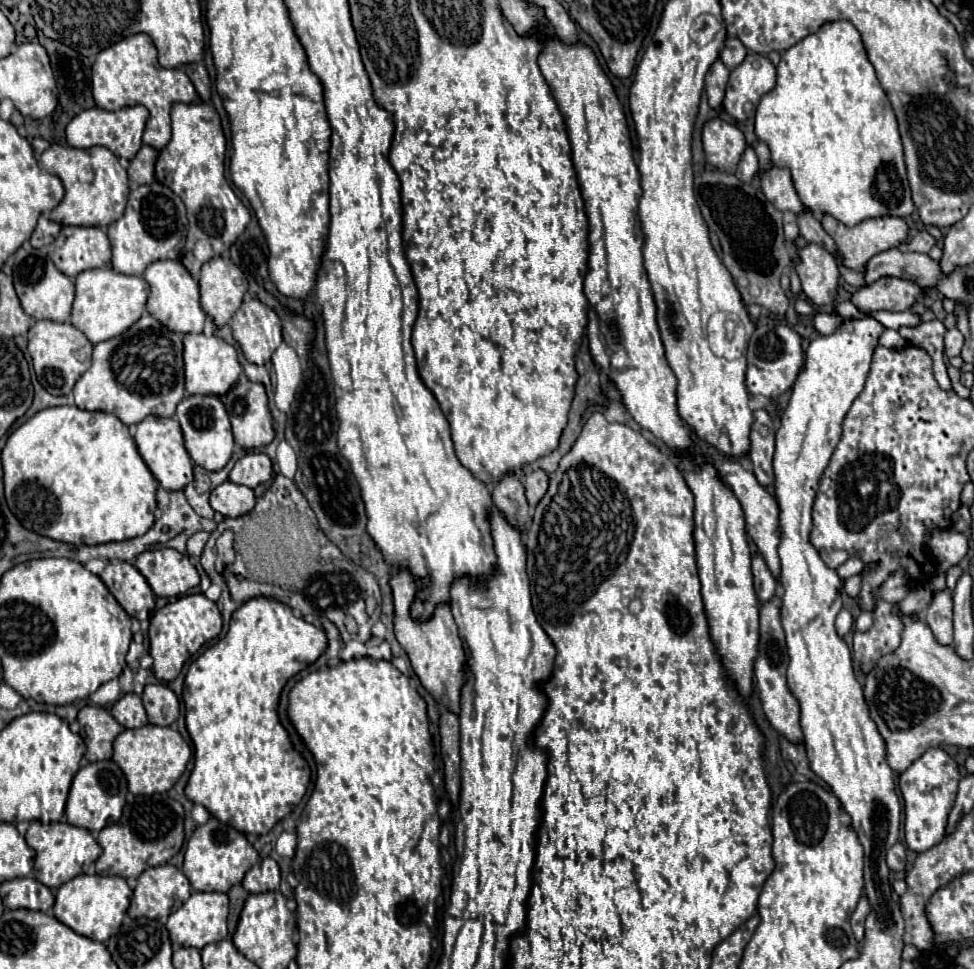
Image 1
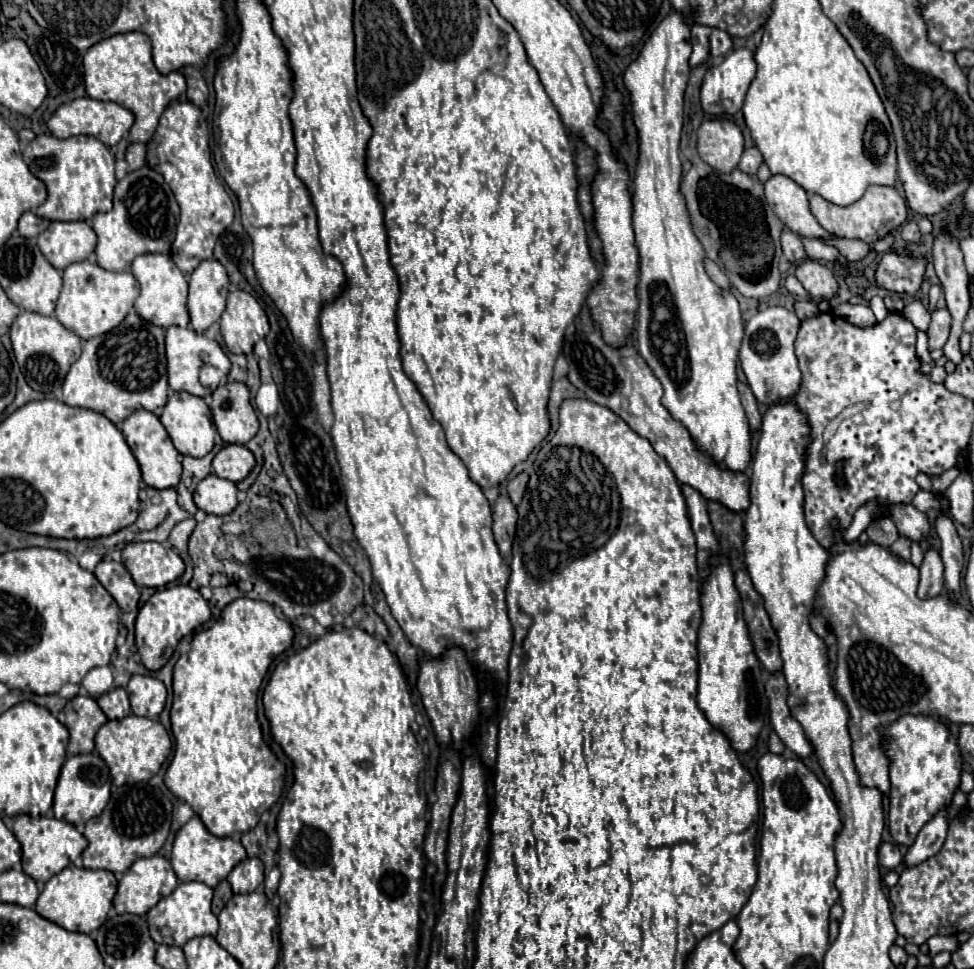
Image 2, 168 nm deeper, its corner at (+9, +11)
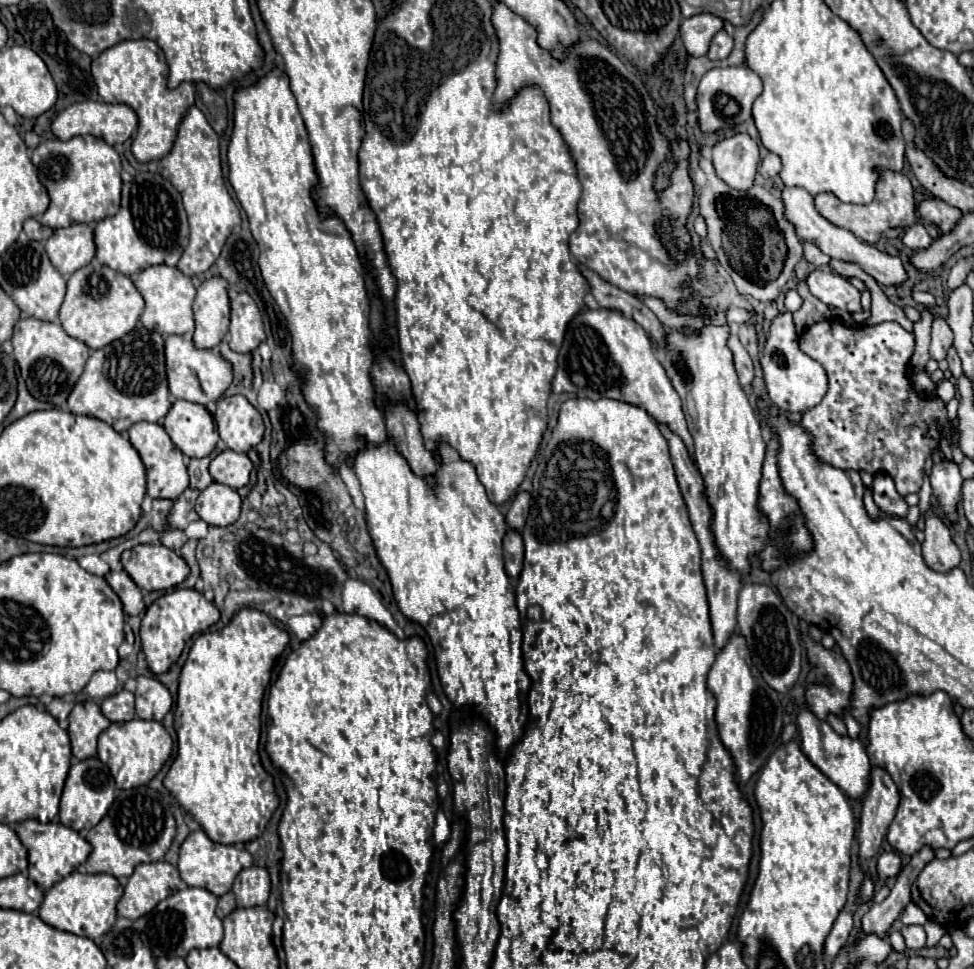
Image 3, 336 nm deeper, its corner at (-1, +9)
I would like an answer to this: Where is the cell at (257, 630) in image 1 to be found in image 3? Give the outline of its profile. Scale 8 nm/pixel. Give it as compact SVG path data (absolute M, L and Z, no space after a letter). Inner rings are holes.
M242 608L228 626L220 632L200 634L188 654L180 672L178 702L174 712L174 728L178 734L178 754L172 762L164 786L176 796L176 800L196 818L204 832L222 844L244 844L262 834L279 806L274 788L274 778L260 762L260 774L256 762L260 760L260 710L264 690L270 684L272 666L276 658L288 646L290 636L280 628L266 612L254 608Z

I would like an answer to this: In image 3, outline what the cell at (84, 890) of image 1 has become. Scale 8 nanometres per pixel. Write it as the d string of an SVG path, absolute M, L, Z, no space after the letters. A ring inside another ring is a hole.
M74 870L46 892L46 898L40 906L40 918L58 930L96 940L114 926L116 904L122 898L122 892L124 890L118 878L112 874L80 874Z

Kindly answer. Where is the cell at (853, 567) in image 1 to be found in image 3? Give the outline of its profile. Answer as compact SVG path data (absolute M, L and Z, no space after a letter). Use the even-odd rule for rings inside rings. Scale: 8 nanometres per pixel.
M876 474L874 476L874 490L872 490L872 494L874 494L874 502L876 502L876 506L882 510L882 512L886 512L886 514L890 514L892 512L892 516L894 518L906 518L908 516L908 504L906 504L906 500L896 492L896 488L894 488L894 482L892 482L892 478L888 476L888 474Z

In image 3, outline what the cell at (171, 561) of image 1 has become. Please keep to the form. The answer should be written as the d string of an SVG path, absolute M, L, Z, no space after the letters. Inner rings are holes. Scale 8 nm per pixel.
M140 544L124 550L122 564L130 578L148 592L178 586L190 574L184 558L162 544Z

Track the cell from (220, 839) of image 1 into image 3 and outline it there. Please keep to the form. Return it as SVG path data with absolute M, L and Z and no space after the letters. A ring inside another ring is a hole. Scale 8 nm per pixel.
M200 828L196 832L190 832L190 836L184 840L182 848L180 848L180 860L178 860L178 870L180 870L180 878L188 884L188 886L200 886L210 890L216 896L226 894L232 884L234 878L238 876L238 872L242 868L252 866L252 854L246 848L240 846L226 846L226 844L218 844L212 842L206 832Z

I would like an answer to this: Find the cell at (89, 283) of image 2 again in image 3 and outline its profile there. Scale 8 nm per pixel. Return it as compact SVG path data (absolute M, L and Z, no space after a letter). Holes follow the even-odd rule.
M92 260L88 266L76 270L68 278L66 300L60 308L60 322L72 338L96 350L128 334L136 326L142 310L144 298L134 282L128 276L100 264L98 260Z

